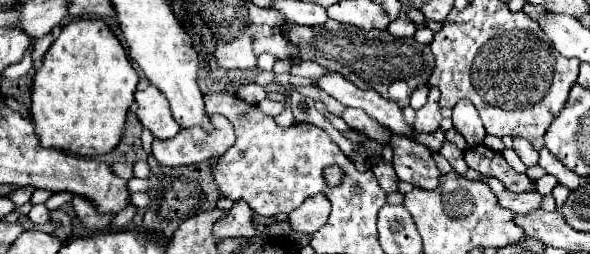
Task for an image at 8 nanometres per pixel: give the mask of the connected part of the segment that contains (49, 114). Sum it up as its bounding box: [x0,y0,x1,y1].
[30,20,138,156]

